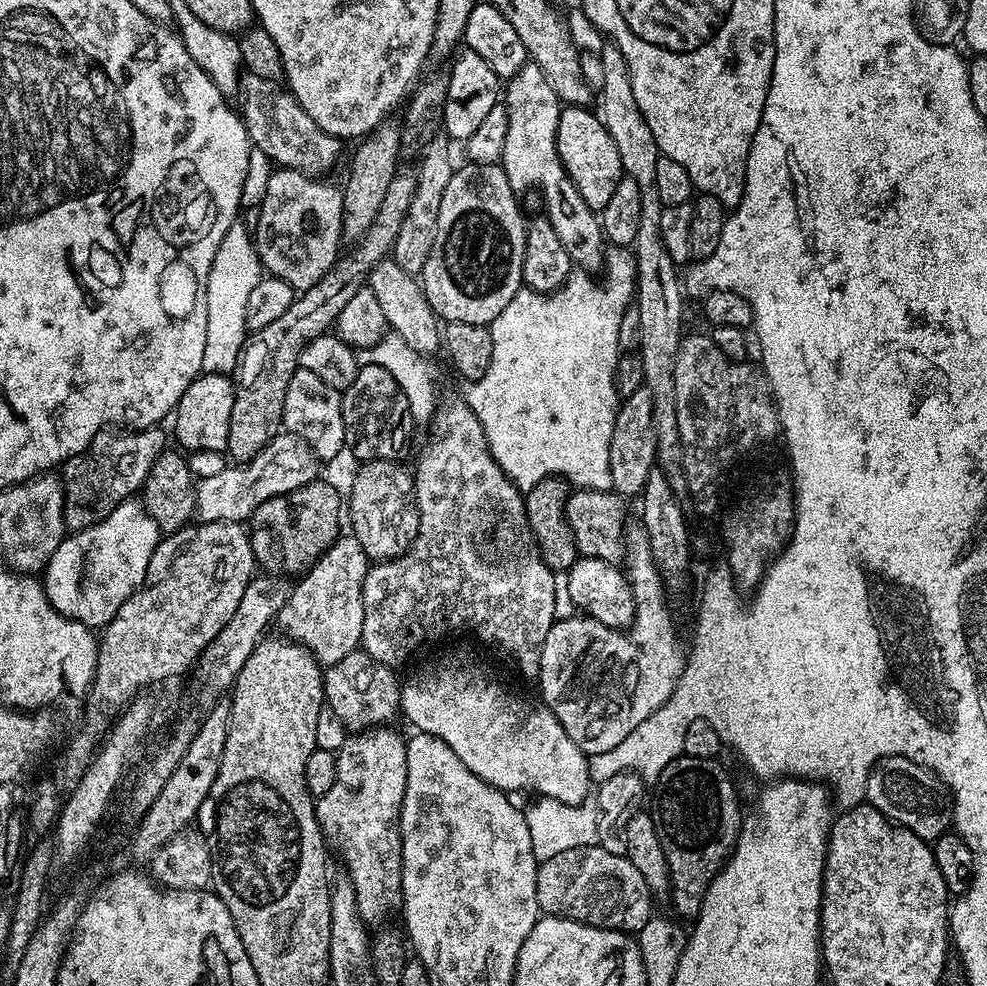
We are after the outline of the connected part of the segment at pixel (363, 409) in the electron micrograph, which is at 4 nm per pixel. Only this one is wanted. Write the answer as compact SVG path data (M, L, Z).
M363 364L351 386L341 395L345 449L358 462L396 460L406 448L414 421L406 394L384 367Z

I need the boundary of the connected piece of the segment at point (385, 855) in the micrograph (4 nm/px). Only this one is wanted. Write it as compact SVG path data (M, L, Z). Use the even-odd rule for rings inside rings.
M392 726L353 731L336 753L334 786L315 801L320 831L336 843L358 898L358 914L372 926L384 922L379 920L402 904L400 811L406 790L407 749L405 737L400 737Z

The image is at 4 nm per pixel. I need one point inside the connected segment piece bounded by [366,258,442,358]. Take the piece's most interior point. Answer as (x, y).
(408, 312)

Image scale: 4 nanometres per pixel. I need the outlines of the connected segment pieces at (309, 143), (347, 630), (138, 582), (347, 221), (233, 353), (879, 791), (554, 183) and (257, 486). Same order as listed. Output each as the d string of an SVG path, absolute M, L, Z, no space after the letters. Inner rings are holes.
M248 74L242 80L244 108L242 119L248 139L258 150L262 150L280 168L293 168L295 172L305 172L308 176L323 177L336 164L340 156L341 141L326 134L306 110L296 103L291 92L283 83Z
M344 534L331 544L323 556L292 584L286 606L275 619L285 637L295 640L312 652L316 663L327 666L342 662L361 647L364 603L362 592L370 561L362 550L362 542L351 534Z
M129 498L102 522L81 532L65 535L42 573L44 593L62 614L93 630L103 629L119 607L144 584L151 555L162 533L139 499Z
M385 122L359 141L360 146L352 158L352 169L348 172L348 181L342 184L344 194L344 213L342 214L341 237L345 241L359 242L374 224L374 218L386 198L386 189L398 171L396 163L402 160L400 155L400 126L396 122Z
M237 218L226 238L210 262L210 274L206 278L206 351L202 353L204 372L232 374L237 371L241 361L242 349L246 344L246 333L249 331L246 322L246 302L250 302L250 293L262 279L260 256L256 253L256 242L253 233Z
M887 756L868 773L867 803L891 820L909 828L918 838L935 842L953 827L952 797L939 778L928 768L901 756Z
M534 63L524 64L522 70L518 70L518 74L514 74L512 79L507 81L502 92L502 103L504 109L508 111L508 125L506 146L502 150L498 163L504 169L512 191L523 194L527 188L537 188L541 198L544 199L543 215L550 222L550 226L554 226L558 238L562 238L562 246L566 246L566 254L570 254L573 265L580 270L599 269L606 255L604 230L600 226L599 215L590 206L586 206L586 202L582 202L582 194L578 194L574 182L570 182L556 153L556 131L562 102L554 94L550 82L546 82L546 74L542 74L542 70Z
M281 430L252 460L241 463L239 466L226 466L220 474L211 475L201 479L196 486L196 516L206 523L214 523L219 520L233 520L244 522L251 517L262 502L266 502L275 496L285 496L302 486L312 483L321 475L321 461L316 459L310 446L302 438L294 433Z

